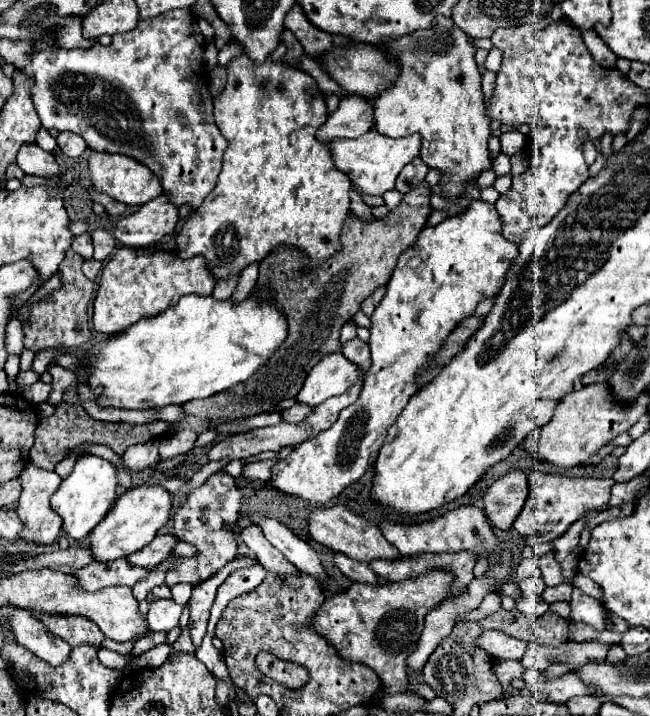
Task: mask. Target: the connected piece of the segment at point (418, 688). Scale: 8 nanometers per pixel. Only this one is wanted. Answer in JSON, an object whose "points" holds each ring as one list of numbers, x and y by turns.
{"points":[[408,676,408,682,410,682,410,692,416,692,416,694,424,696,426,700,434,700,436,698,436,692,428,684,414,684,412,676]]}

